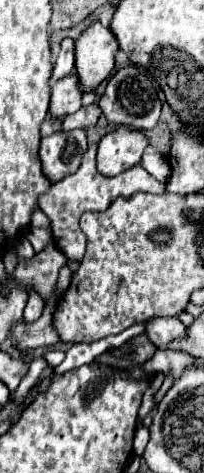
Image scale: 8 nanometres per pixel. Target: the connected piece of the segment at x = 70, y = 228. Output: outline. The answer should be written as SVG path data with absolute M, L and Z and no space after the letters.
M89 144L89 150L85 152L85 158L83 158L79 170L75 174L63 178L63 180L59 180L45 194L41 194L41 198L37 198L39 208L51 220L51 232L53 232L53 240L55 240L57 248L69 260L81 260L86 251L87 240L79 225L83 212L105 210L119 196L129 196L129 194L137 194L137 192L163 194L163 190L165 190L165 184L157 182L143 166L133 166L133 168L129 168L123 174L113 176L113 178L99 174L95 168L95 154L97 154L97 144Z

